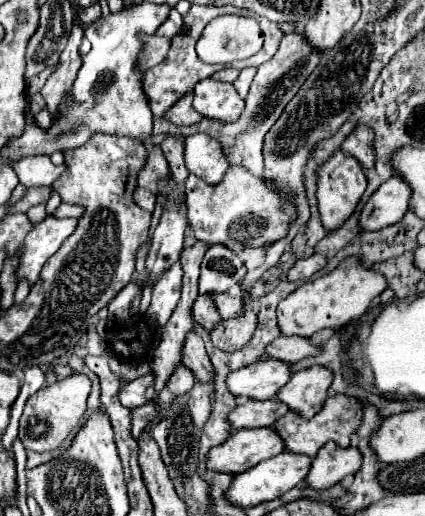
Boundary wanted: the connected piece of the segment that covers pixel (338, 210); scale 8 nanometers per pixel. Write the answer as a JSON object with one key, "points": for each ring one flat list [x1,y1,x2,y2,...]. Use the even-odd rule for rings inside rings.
{"points":[[336,151,336,155,324,163,318,169,318,209,322,215,322,225,326,231,336,231,340,229,356,211,356,205,360,203,362,193,366,191,366,175,362,165,354,159,344,155,342,151]]}

